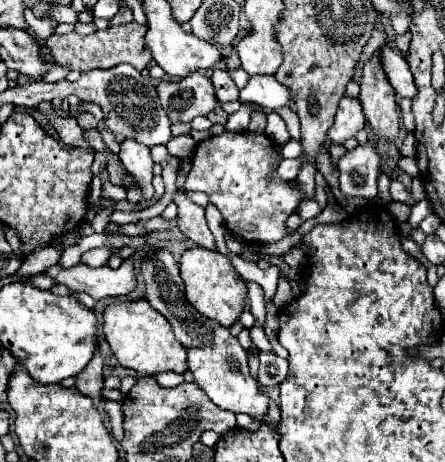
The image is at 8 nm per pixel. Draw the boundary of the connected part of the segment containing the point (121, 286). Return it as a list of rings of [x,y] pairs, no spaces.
[[[125,259],[119,269],[109,267],[93,269],[85,263],[77,263],[71,269],[65,269],[59,263],[55,263],[47,267],[43,275],[51,277],[55,283],[67,285],[71,291],[85,291],[95,301],[103,297],[127,295],[135,287],[135,271],[129,259]]]

